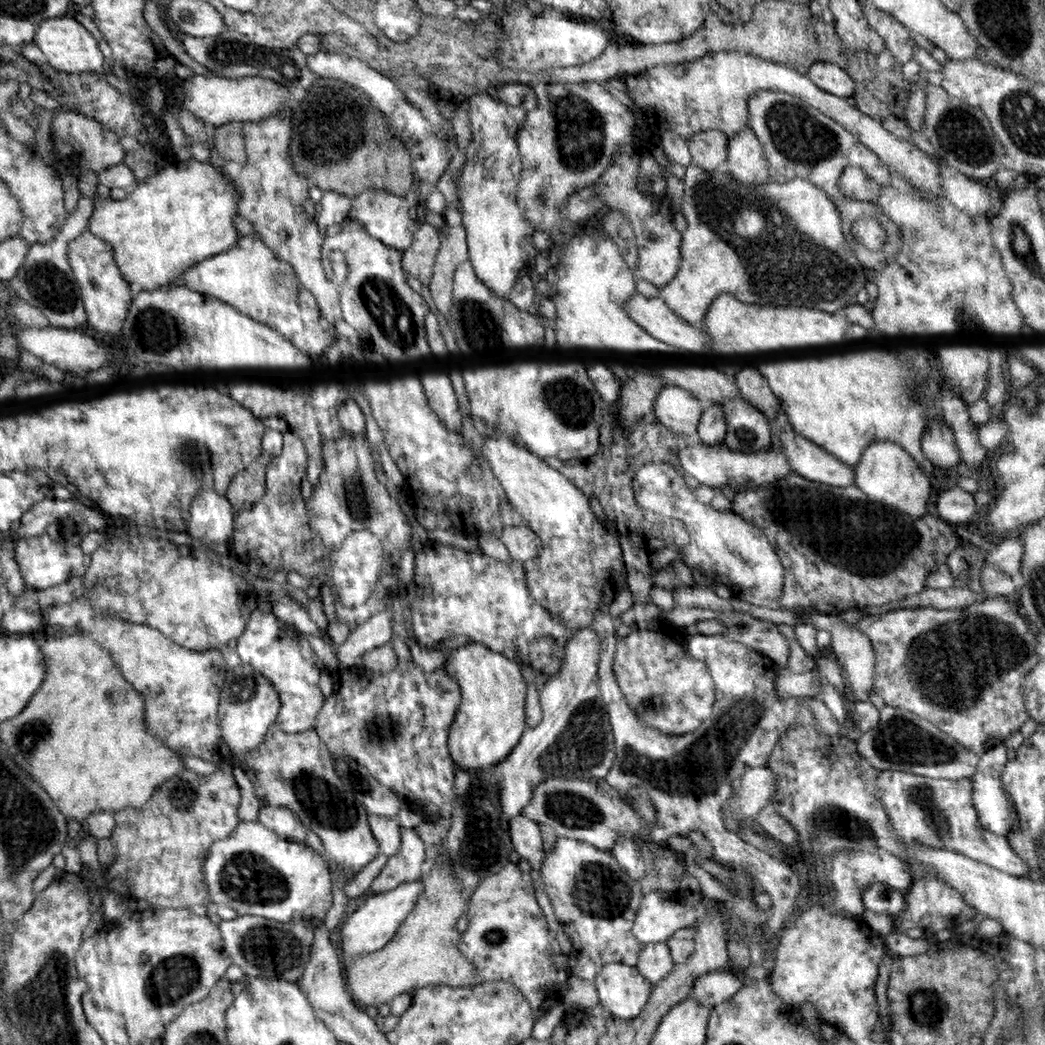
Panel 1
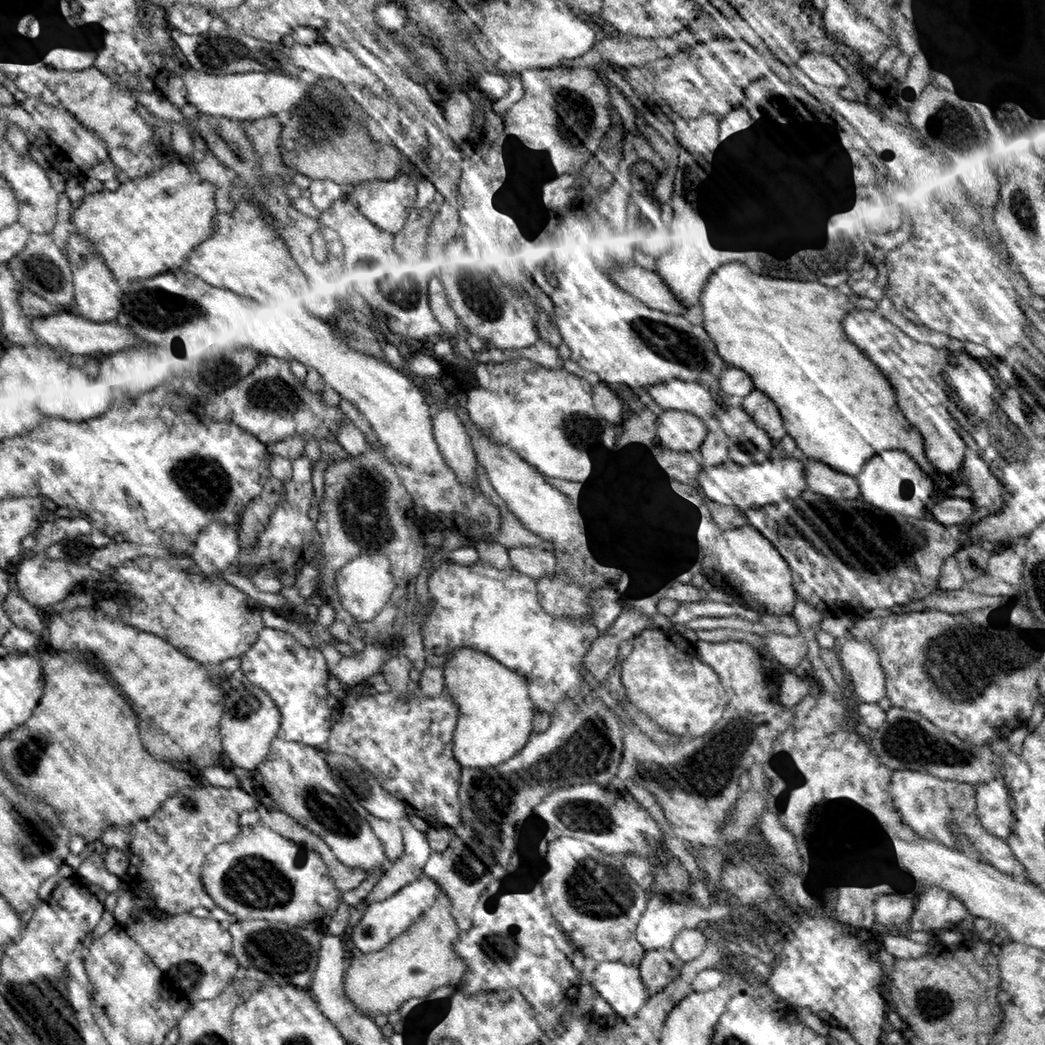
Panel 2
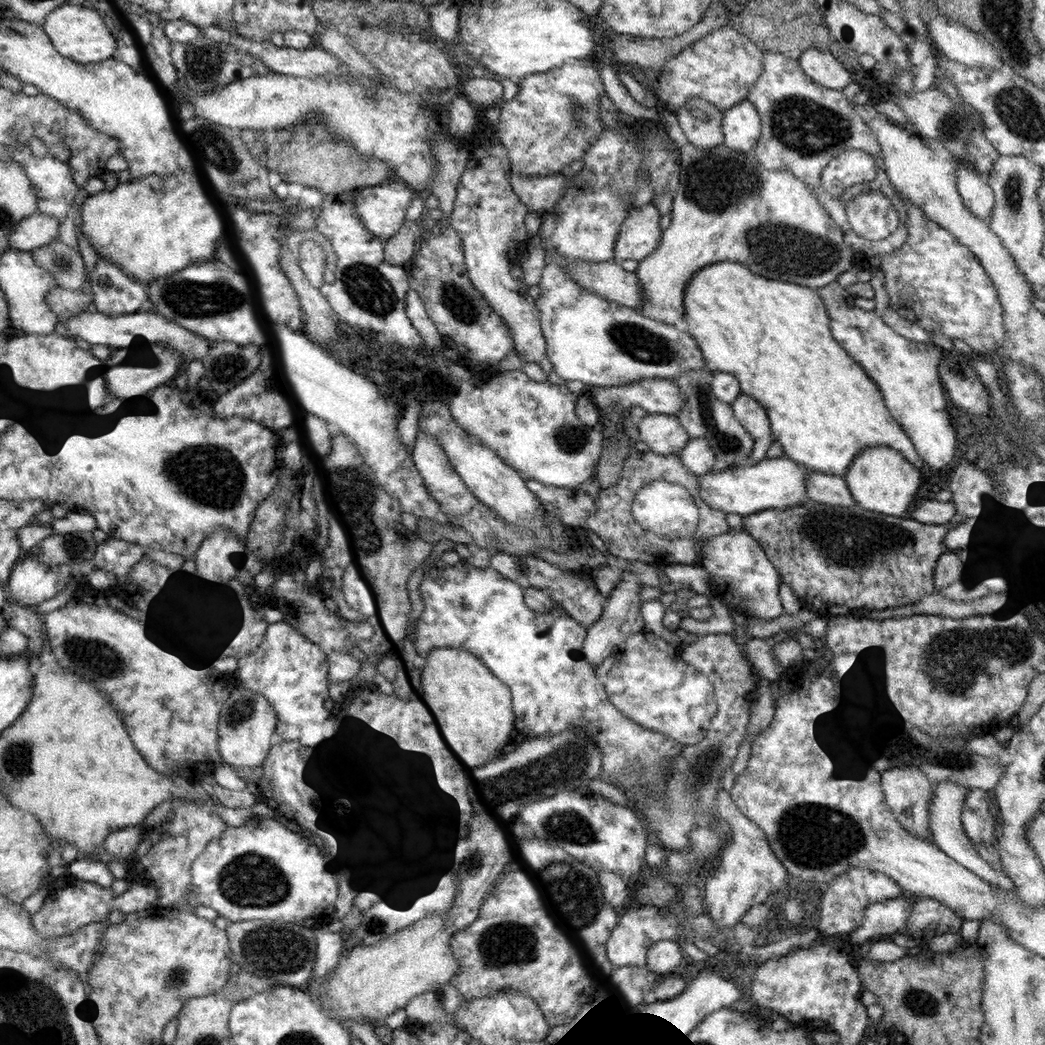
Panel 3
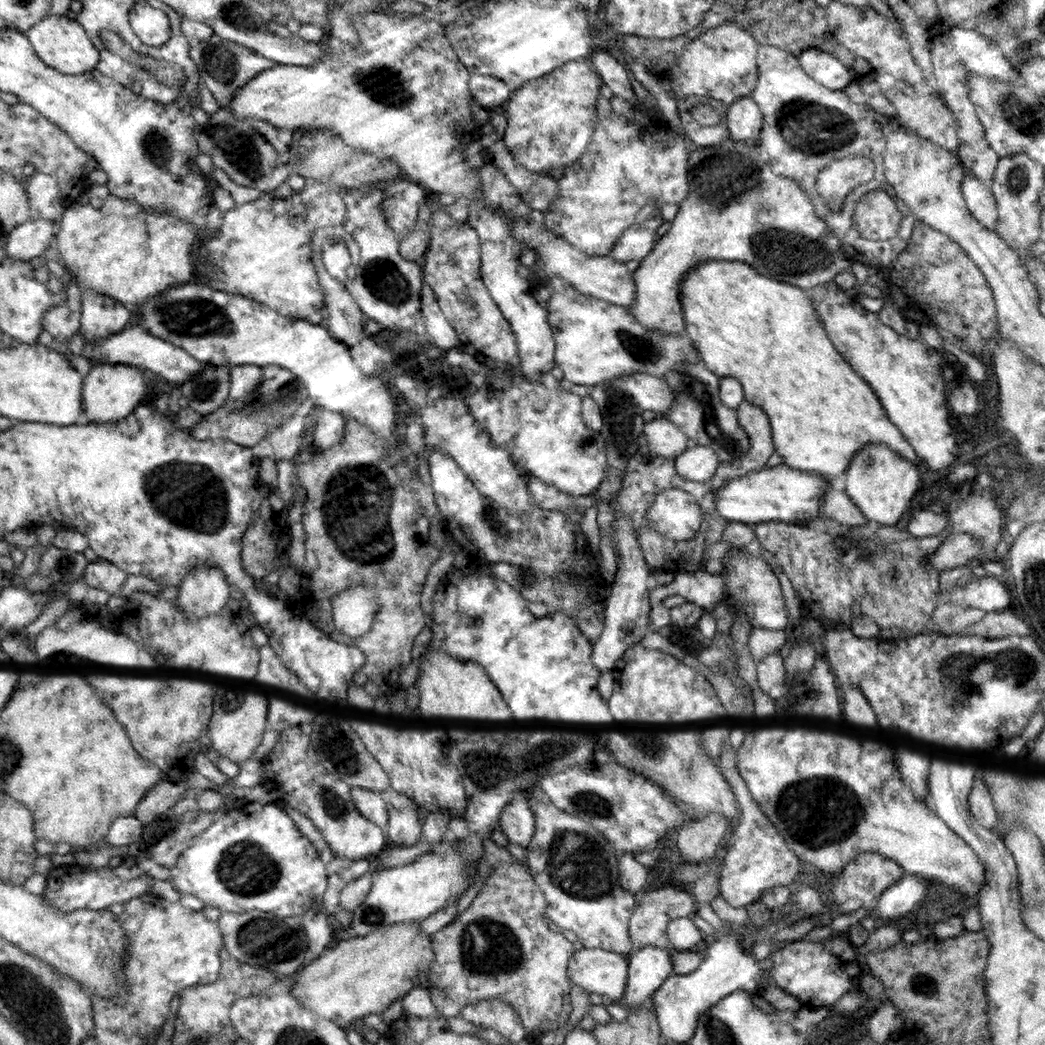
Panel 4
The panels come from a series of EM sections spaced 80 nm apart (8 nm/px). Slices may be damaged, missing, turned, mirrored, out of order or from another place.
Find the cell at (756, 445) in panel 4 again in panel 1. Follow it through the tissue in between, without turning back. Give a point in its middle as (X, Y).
(752, 387)

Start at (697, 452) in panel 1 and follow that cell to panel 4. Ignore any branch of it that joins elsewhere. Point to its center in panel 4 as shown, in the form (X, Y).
(779, 495)

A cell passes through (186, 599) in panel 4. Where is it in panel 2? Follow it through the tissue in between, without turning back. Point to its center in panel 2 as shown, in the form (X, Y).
(218, 546)

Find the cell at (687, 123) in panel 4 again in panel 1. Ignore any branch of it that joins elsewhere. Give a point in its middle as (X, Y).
(709, 150)

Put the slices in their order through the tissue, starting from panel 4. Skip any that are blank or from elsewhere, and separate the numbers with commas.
4, 3, 2, 1

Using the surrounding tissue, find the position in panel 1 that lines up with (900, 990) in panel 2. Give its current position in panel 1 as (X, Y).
(893, 987)

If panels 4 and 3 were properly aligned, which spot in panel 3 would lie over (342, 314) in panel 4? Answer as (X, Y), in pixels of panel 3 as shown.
(321, 320)

